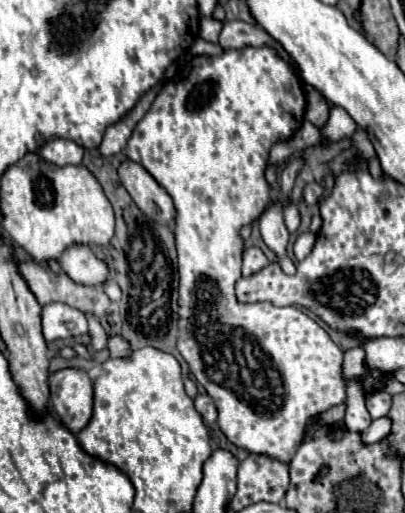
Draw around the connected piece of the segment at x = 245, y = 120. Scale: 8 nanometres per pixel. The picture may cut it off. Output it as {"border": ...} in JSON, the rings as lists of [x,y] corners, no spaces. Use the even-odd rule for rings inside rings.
{"border":[[[261,45],[261,47],[241,47],[241,49],[227,49],[217,57],[195,57],[189,65],[179,69],[173,79],[165,83],[161,93],[155,97],[153,105],[145,113],[145,117],[137,123],[125,153],[131,161],[141,163],[153,179],[171,195],[175,209],[177,209],[177,223],[175,223],[175,243],[177,243],[177,253],[179,253],[179,339],[177,339],[177,349],[181,357],[187,361],[191,373],[195,379],[205,387],[205,391],[213,397],[219,419],[217,425],[223,431],[223,435],[237,447],[245,449],[247,453],[261,453],[269,455],[281,463],[289,463],[293,459],[293,453],[299,449],[305,433],[305,425],[309,419],[321,415],[323,411],[329,411],[335,405],[341,405],[347,401],[347,381],[343,377],[343,353],[341,349],[331,341],[331,337],[321,329],[311,317],[307,317],[301,309],[297,307],[275,307],[271,303],[237,303],[233,285],[241,277],[241,255],[243,255],[243,241],[239,237],[239,230],[252,224],[253,221],[261,217],[265,211],[265,205],[269,203],[271,191],[265,179],[265,167],[269,159],[269,151],[275,143],[291,139],[301,123],[305,121],[305,107],[307,107],[307,97],[305,97],[305,83],[297,75],[297,71],[275,51],[275,47]]]}

